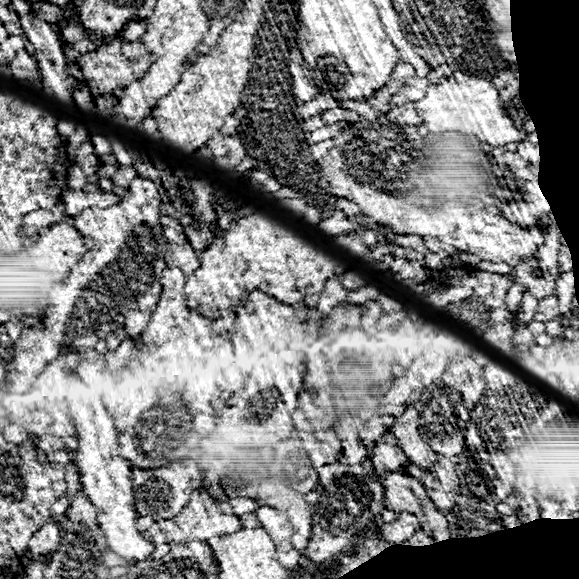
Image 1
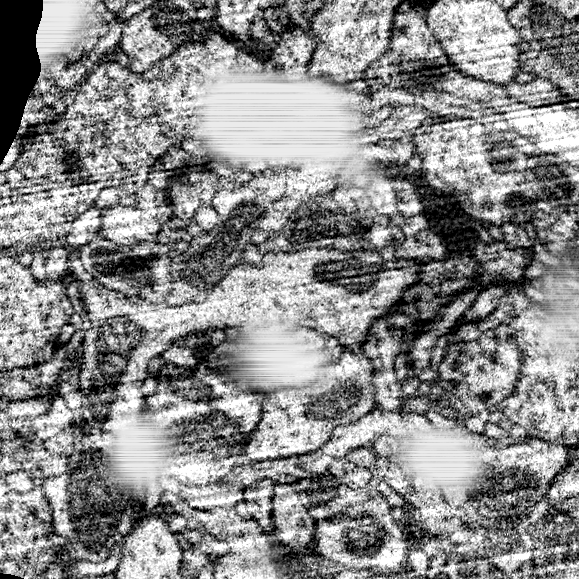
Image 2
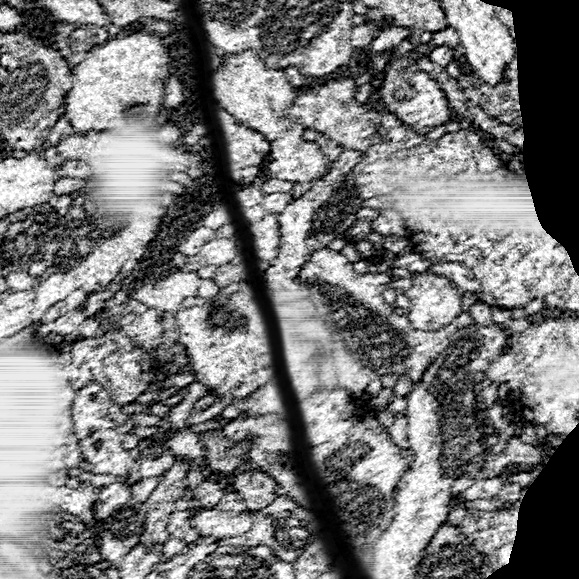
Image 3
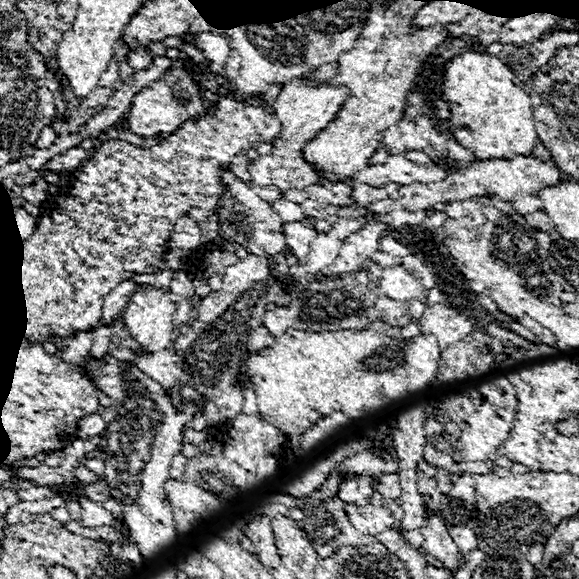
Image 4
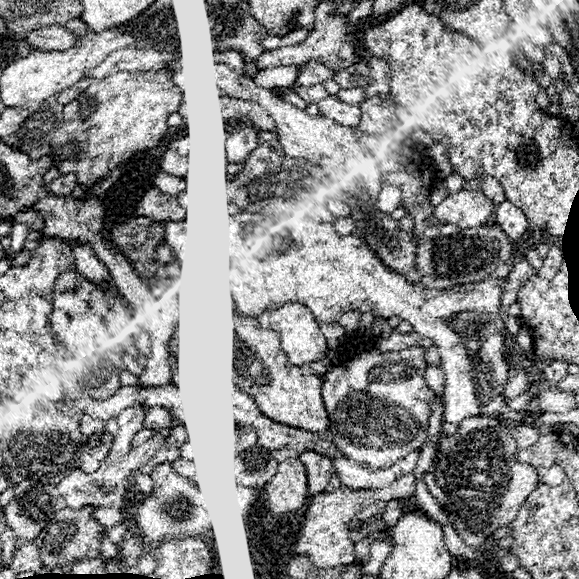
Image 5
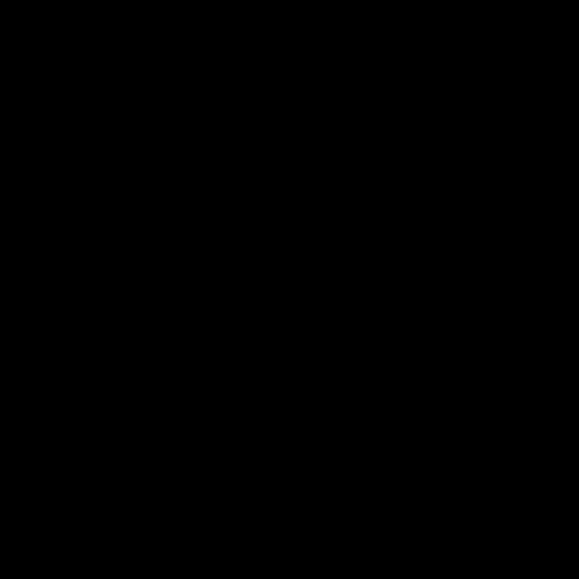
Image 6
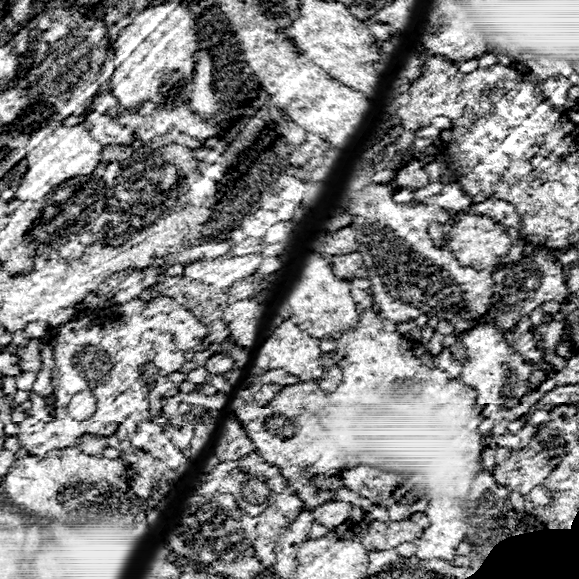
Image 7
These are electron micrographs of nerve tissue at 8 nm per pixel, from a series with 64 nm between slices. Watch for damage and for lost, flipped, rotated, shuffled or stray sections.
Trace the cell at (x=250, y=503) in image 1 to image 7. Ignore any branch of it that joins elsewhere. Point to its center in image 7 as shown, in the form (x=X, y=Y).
(x=332, y=514)

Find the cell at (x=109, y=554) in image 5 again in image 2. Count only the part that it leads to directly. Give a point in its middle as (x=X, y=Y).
(x=433, y=574)

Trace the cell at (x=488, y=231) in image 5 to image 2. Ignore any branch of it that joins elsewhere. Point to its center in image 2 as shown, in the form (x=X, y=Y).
(x=145, y=271)

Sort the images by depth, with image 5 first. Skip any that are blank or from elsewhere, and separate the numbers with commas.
5, 2, 4, 3, 7, 1

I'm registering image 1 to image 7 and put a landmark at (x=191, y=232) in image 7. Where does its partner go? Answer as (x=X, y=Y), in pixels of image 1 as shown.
(x=352, y=204)

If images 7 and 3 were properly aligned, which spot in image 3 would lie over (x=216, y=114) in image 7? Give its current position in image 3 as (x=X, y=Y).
(x=178, y=146)

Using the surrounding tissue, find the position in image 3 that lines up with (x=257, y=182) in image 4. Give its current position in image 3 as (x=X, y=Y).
(x=311, y=172)

